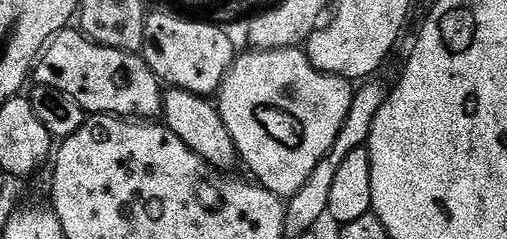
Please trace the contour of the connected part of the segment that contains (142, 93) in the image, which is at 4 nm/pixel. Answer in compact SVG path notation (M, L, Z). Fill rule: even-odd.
M65 29L52 36L34 64L34 79L39 86L53 87L74 97L74 101L92 115L119 115L136 121L152 121L164 109L162 84L143 57L131 51L98 45L79 29Z

